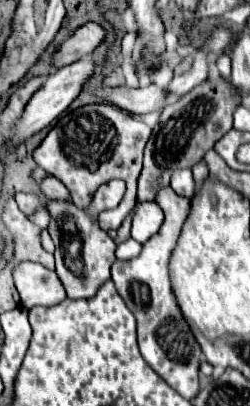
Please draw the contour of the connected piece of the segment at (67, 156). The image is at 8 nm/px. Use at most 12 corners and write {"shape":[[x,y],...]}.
{"shape":[[110,102],[68,112],[34,150],[38,166],[90,206],[114,178],[100,212],[118,230],[136,206],[152,130]]}

